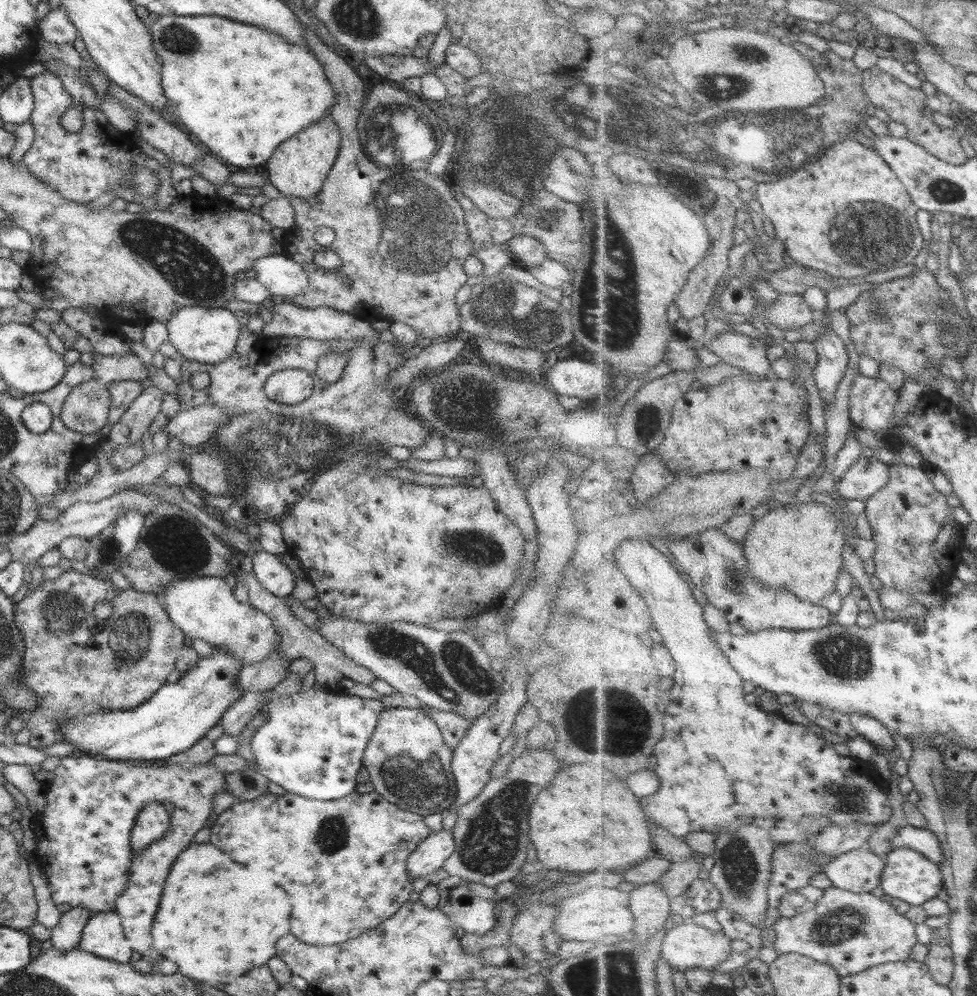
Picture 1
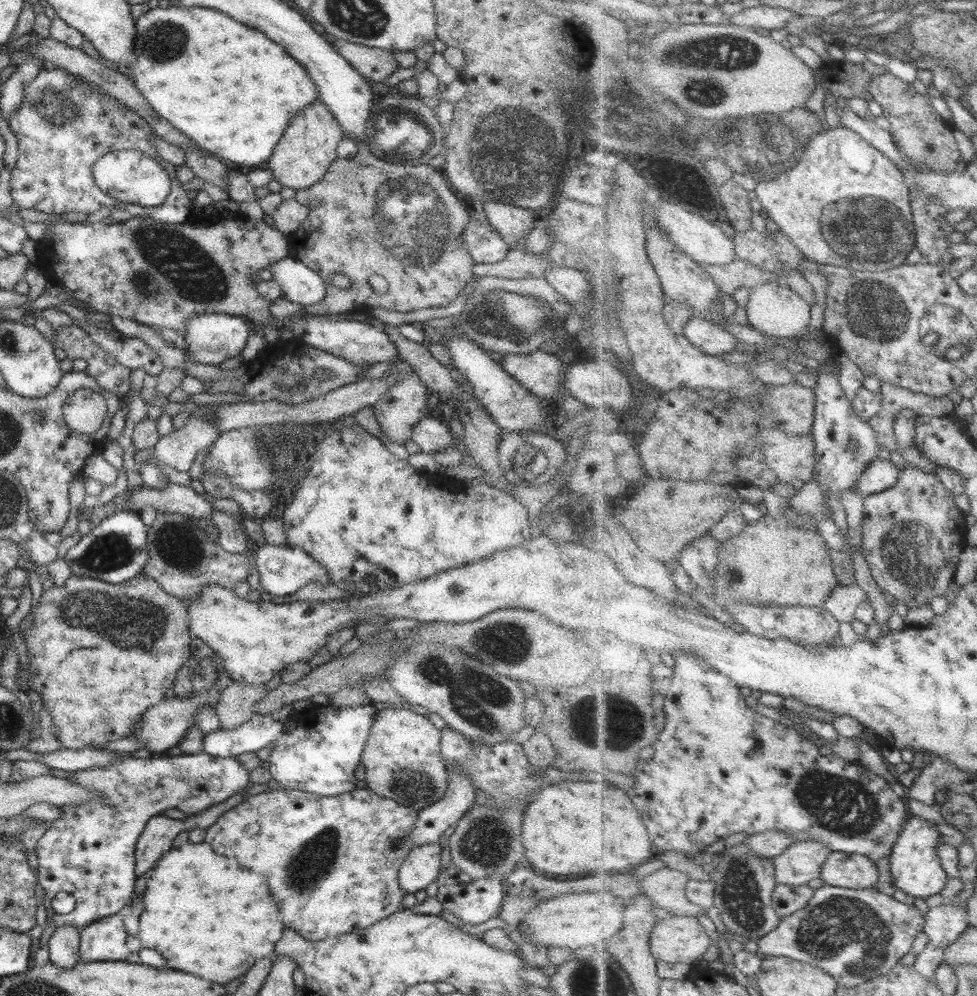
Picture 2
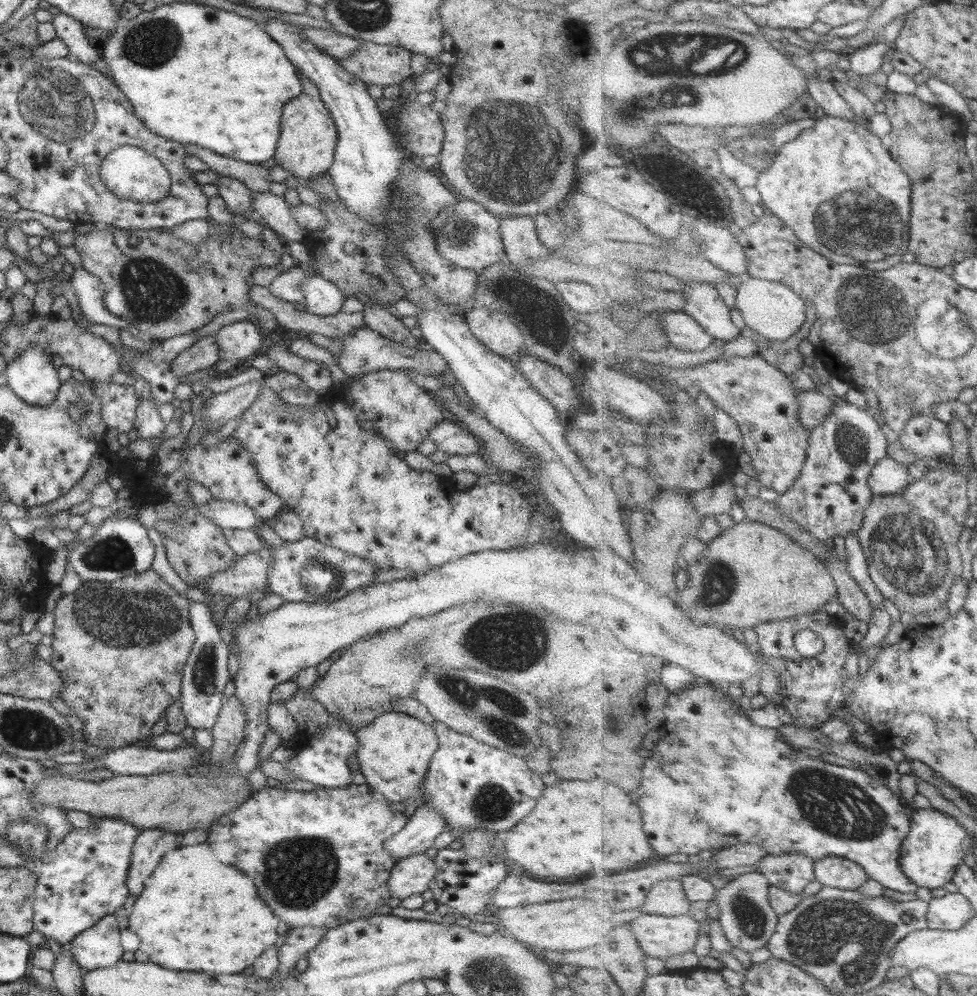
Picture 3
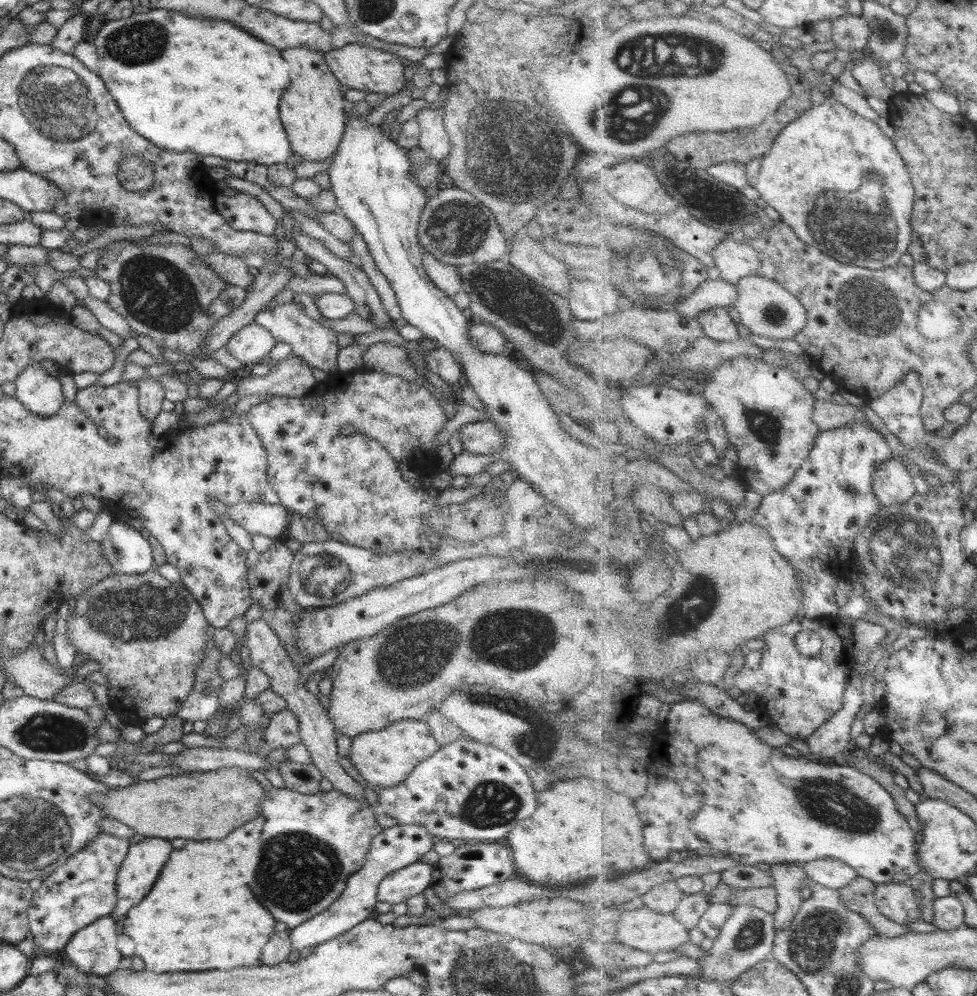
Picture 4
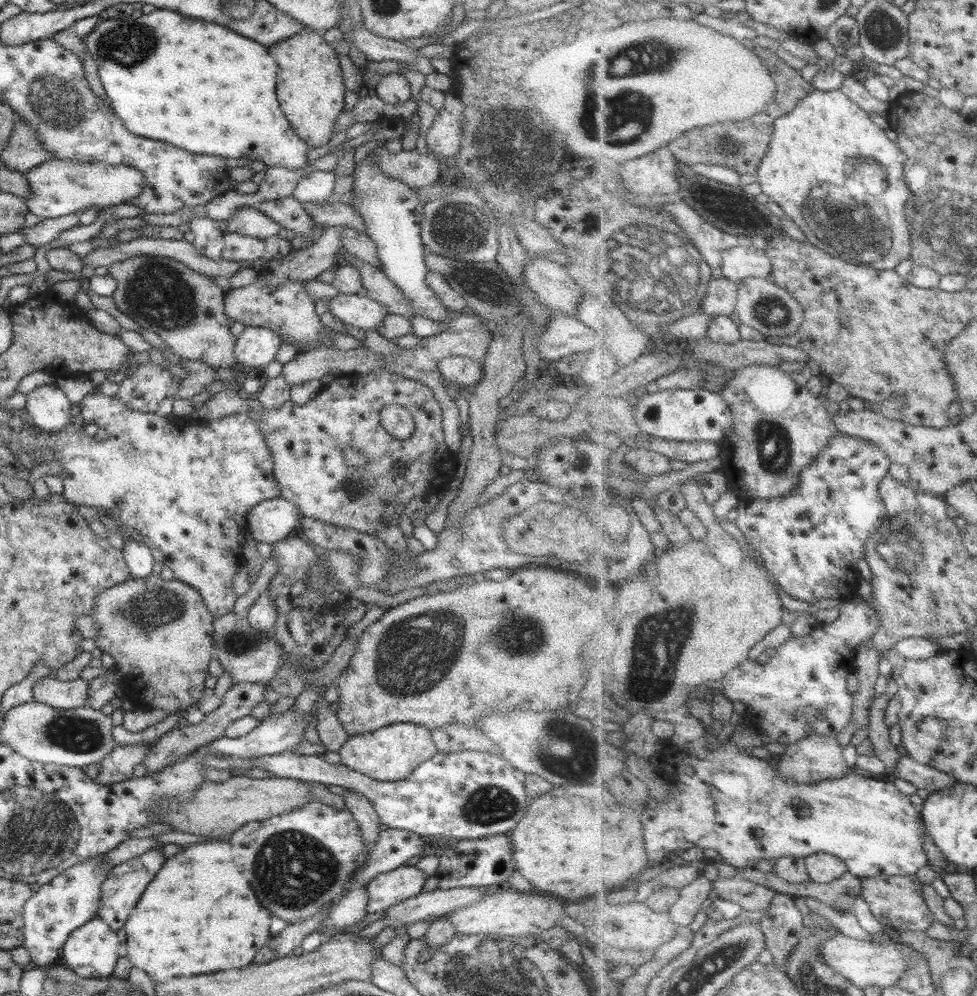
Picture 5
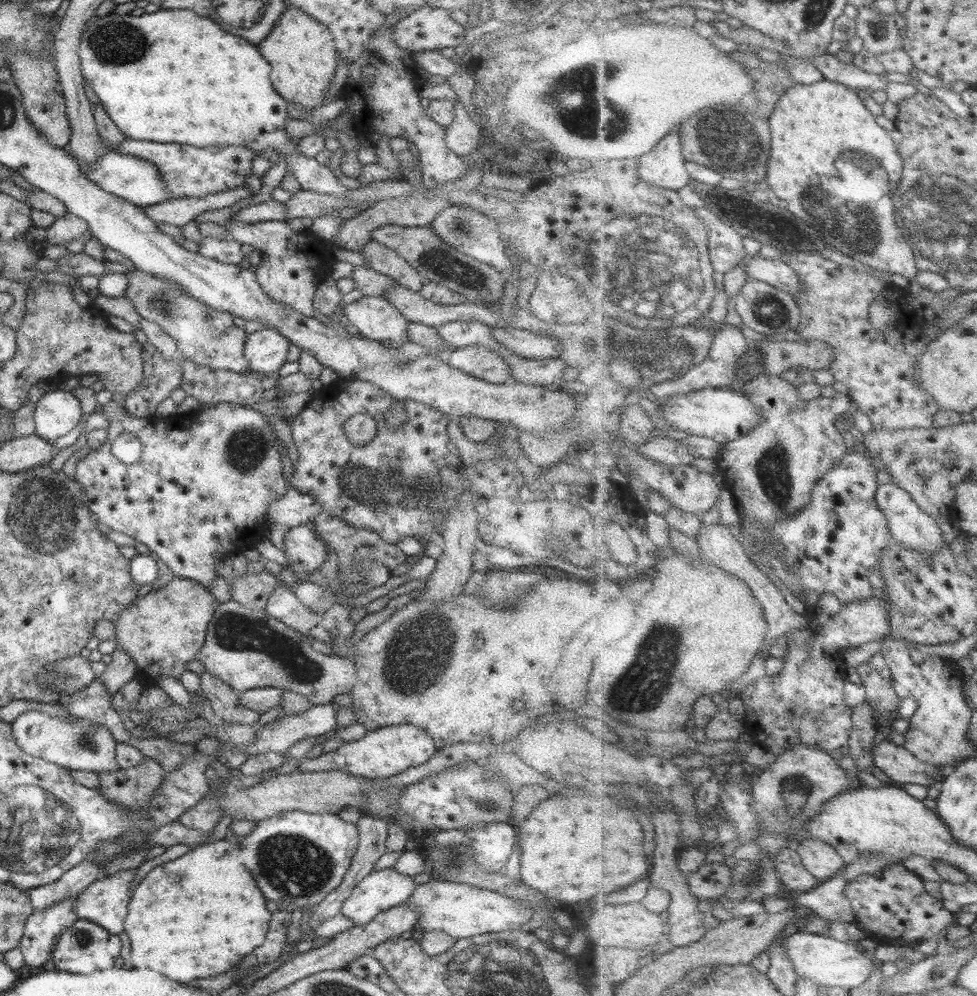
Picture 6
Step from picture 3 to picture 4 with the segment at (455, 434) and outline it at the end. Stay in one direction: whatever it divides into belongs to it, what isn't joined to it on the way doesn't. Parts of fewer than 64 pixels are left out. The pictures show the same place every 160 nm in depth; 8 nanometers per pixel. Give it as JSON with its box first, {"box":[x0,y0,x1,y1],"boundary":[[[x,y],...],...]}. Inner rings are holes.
{"box":[458,420,504,455],"boundary":[[[489,420],[476,421],[463,426],[458,434],[463,452],[473,455],[492,455],[504,448],[504,437]]]}

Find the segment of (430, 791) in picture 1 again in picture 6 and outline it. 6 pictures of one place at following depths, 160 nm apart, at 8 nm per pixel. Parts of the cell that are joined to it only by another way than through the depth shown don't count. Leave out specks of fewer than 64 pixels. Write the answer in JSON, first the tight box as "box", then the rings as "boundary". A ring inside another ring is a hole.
{"box":[298,724,438,779],"boundary":[[[412,724],[385,726],[373,731],[366,731],[357,741],[343,742],[340,748],[322,753],[319,757],[306,757],[298,763],[298,771],[328,772],[341,770],[354,776],[384,779],[404,772],[410,766],[426,764],[438,748],[434,739],[424,730]]]}

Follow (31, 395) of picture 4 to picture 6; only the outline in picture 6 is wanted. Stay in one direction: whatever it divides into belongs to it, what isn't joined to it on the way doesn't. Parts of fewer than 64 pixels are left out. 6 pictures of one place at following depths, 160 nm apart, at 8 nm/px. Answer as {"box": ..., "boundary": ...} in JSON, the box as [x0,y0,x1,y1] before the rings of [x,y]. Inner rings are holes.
{"box":[34,392,86,442],"boundary":[[[48,392],[36,402],[34,434],[43,440],[54,442],[74,430],[86,417],[80,400],[71,392]]]}

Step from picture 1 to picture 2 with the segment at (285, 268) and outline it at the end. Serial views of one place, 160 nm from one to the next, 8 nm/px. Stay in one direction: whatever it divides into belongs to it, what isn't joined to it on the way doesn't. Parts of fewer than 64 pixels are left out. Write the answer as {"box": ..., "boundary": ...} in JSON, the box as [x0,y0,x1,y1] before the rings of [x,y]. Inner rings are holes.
{"box":[267,256,327,307],"boundary":[[[292,256],[268,265],[267,269],[290,302],[307,307],[320,302],[327,295],[323,278]]]}

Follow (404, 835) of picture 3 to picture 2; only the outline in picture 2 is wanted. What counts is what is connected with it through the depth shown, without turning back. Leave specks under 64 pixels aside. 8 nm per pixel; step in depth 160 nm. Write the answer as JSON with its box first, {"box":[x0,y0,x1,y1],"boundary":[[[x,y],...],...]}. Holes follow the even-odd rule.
{"box":[411,771,476,846],"boundary":[[[452,771],[444,798],[436,804],[419,811],[411,834],[412,846],[439,844],[440,836],[467,813],[476,803],[473,780],[466,773]]]}

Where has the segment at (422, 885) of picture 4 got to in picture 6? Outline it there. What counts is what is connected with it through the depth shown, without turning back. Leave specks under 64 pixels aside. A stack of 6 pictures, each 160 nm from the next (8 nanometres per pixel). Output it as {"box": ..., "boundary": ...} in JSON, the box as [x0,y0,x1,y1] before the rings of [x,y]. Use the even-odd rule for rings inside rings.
{"box":[340,868,416,926],"boundary":[[[393,868],[373,871],[356,884],[352,895],[340,908],[340,914],[352,920],[355,926],[366,925],[380,912],[406,903],[416,891],[416,886],[412,877],[398,874]]]}

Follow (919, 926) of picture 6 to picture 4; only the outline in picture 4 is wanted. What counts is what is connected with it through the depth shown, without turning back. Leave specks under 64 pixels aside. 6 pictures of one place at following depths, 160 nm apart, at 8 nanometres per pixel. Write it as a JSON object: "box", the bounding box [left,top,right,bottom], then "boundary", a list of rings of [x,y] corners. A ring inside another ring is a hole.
{"box":[875,883,922,926],"boundary":[[[908,883],[880,884],[875,898],[882,914],[894,922],[909,926],[922,918],[922,897]]]}

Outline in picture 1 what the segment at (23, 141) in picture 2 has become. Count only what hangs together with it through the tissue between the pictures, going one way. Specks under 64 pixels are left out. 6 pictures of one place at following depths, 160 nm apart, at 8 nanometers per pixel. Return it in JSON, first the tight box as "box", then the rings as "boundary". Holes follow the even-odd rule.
{"box":[21,69,179,211],"boundary":[[[46,69],[30,79],[35,107],[28,121],[33,124],[35,135],[31,147],[22,157],[21,164],[34,178],[44,181],[57,193],[77,203],[89,203],[110,191],[118,198],[140,204],[146,211],[166,210],[172,203],[176,203],[179,195],[165,173],[165,167],[141,151],[137,145],[139,139],[134,132],[125,133],[112,128],[106,115],[93,108],[83,109],[81,130],[74,133],[66,131],[60,120],[64,112],[74,106],[74,101],[60,77]],[[136,167],[146,167],[161,178],[158,179],[157,191],[152,196],[145,197],[126,183],[126,177]]]}

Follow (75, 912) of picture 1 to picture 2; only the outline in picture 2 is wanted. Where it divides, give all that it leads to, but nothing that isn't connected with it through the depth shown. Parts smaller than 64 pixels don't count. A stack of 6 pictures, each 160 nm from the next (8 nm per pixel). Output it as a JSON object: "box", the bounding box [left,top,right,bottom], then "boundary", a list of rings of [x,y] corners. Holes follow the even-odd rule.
{"box":[49,926,81,969],"boundary":[[[72,926],[58,927],[49,939],[49,960],[57,967],[69,969],[81,962],[79,946],[81,929]]]}

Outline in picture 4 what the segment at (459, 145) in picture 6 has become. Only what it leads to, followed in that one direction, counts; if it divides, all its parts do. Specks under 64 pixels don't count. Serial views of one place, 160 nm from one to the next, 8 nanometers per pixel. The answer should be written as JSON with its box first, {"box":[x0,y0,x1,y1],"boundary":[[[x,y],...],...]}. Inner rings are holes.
{"box":[415,107,451,161],"boundary":[[[434,107],[420,109],[415,116],[419,127],[419,148],[429,154],[429,158],[444,161],[450,154],[451,144],[443,125],[443,113]]]}

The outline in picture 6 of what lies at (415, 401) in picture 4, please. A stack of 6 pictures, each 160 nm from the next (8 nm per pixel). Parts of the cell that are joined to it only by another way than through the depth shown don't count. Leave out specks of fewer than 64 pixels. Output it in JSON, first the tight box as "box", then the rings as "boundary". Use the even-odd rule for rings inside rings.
{"box":[288,378,538,551],"boundary":[[[339,378],[332,385],[322,386],[319,394],[292,420],[292,440],[298,457],[288,485],[302,494],[312,495],[312,498],[322,505],[322,511],[330,512],[330,515],[342,519],[354,528],[371,530],[381,540],[392,544],[396,544],[405,536],[418,538],[417,534],[429,540],[436,521],[434,513],[440,512],[443,515],[442,520],[437,521],[442,522],[444,526],[446,516],[458,508],[460,496],[463,496],[464,491],[470,491],[475,504],[474,510],[477,512],[480,542],[492,543],[510,551],[520,548],[524,550],[526,546],[538,544],[530,542],[528,526],[520,524],[516,516],[516,510],[520,508],[519,488],[529,480],[527,472],[521,473],[516,468],[513,459],[507,457],[500,444],[497,444],[495,456],[485,457],[474,467],[464,467],[459,450],[448,436],[447,426],[451,419],[448,415],[426,404],[408,400],[404,402],[407,421],[403,426],[390,429],[387,427],[384,414],[390,412],[392,404],[394,398],[390,394],[362,380]],[[356,414],[369,415],[378,427],[374,440],[370,440],[364,446],[354,446],[344,432],[344,423]]]}

